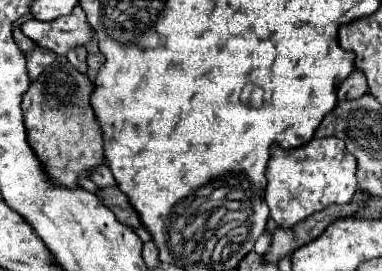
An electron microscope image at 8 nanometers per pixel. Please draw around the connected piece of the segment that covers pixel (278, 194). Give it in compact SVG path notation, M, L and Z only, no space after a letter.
M336 137L312 139L310 143L298 149L280 149L272 151L266 169L266 205L270 207L270 217L280 227L294 227L316 211L326 209L328 205L344 205L352 201L352 195L358 189L356 183L356 159L344 143Z

